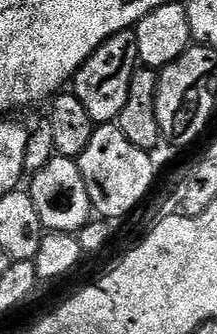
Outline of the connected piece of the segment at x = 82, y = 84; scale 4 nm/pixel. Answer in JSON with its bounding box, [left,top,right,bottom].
[71,29,139,124]

